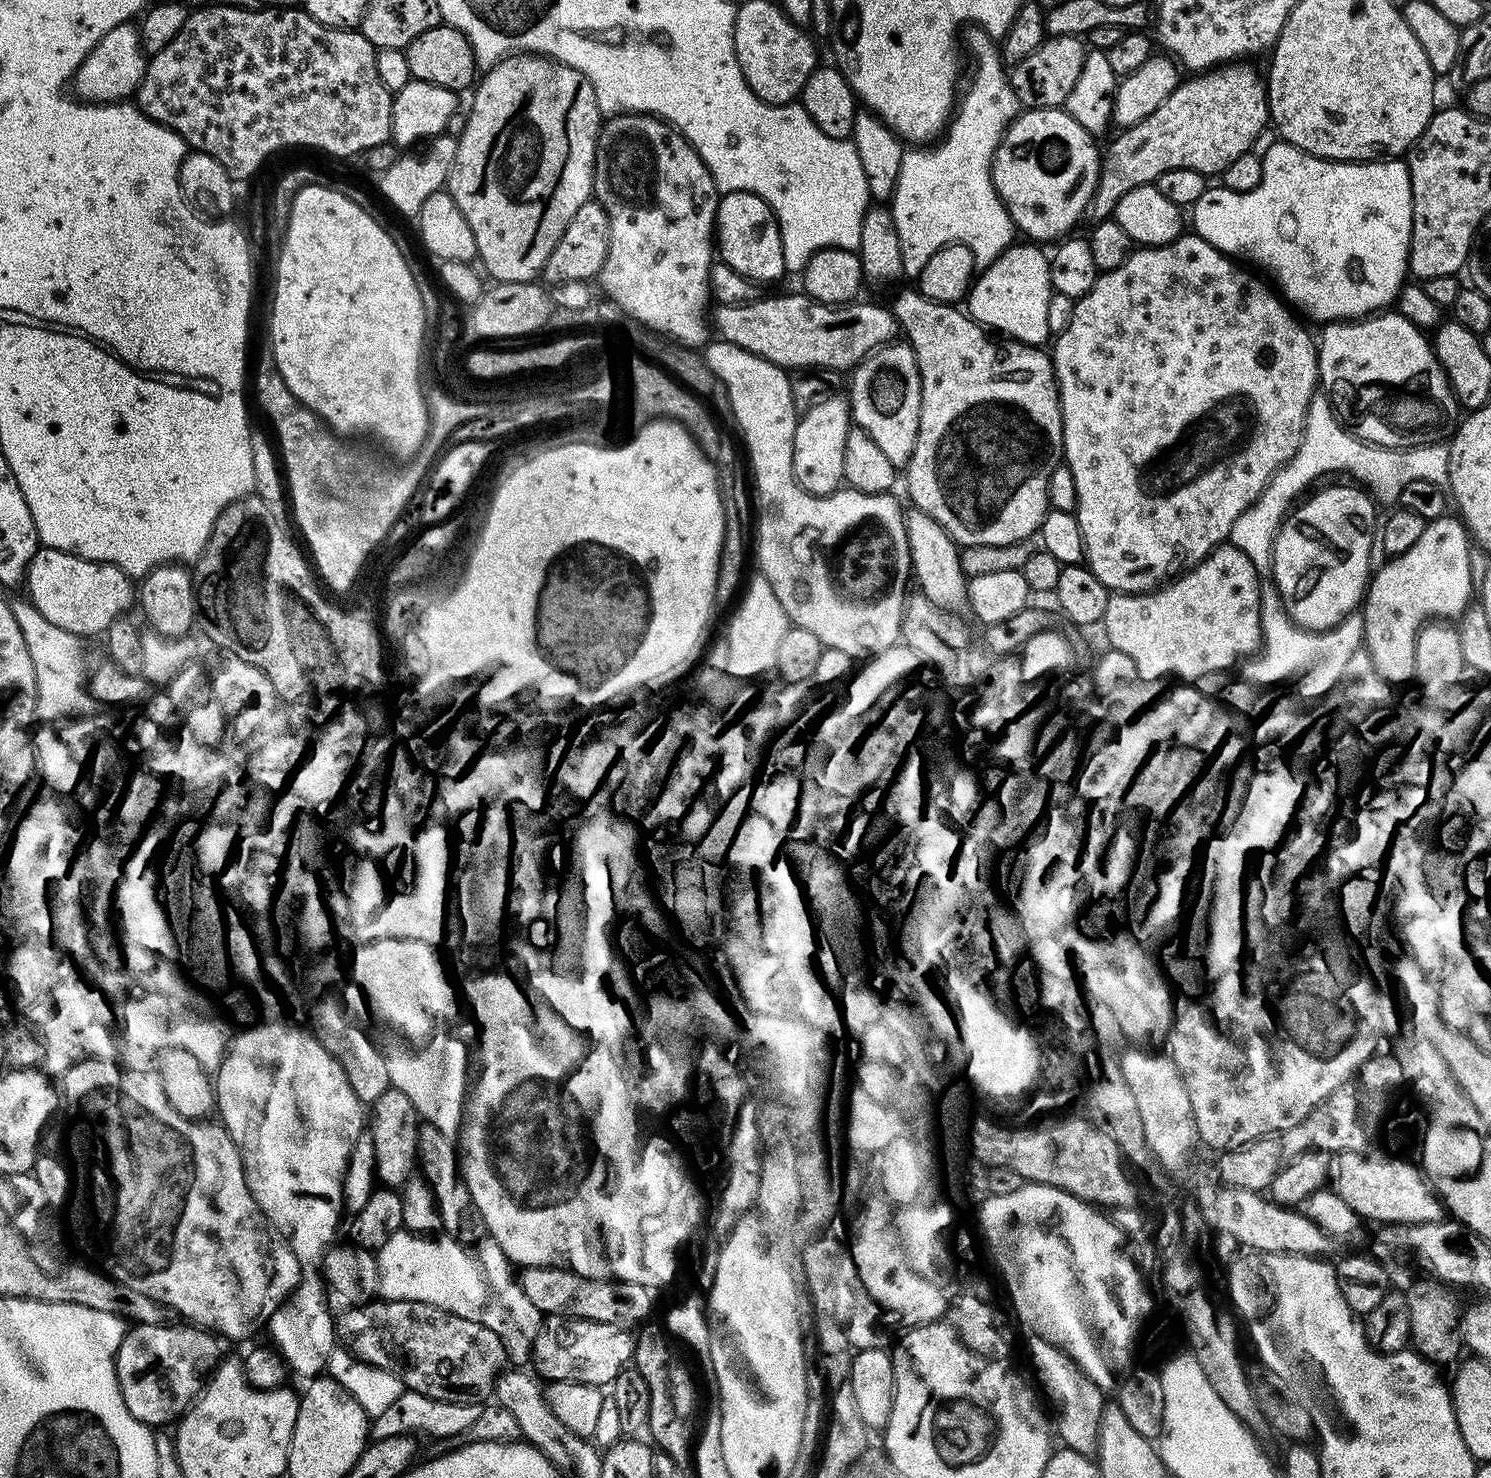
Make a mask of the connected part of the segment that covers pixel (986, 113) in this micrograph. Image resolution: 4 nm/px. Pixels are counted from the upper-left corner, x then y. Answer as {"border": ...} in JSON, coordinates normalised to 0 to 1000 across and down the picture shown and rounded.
{"border":[[[652,18],[649,20],[650,21],[649,32],[655,37],[655,49],[652,51],[652,58],[651,58],[647,62],[646,60],[645,64],[643,68],[643,72],[641,74],[640,78],[638,79],[637,83],[635,85],[632,93],[628,94],[624,99],[614,99],[611,101],[607,102],[606,106],[605,107],[605,115],[602,115],[602,123],[601,124],[601,127],[598,129],[597,140],[598,141],[598,147],[600,147],[600,153],[602,153],[602,161],[605,164],[605,180],[606,181],[606,187],[609,188],[610,188],[610,187],[612,187],[612,188],[616,187],[618,180],[621,180],[621,177],[624,177],[625,173],[629,169],[634,168],[635,165],[648,166],[653,172],[655,182],[661,182],[677,167],[683,160],[681,152],[677,147],[677,145],[675,142],[675,139],[672,137],[672,134],[669,131],[669,129],[665,122],[665,108],[668,106],[668,102],[672,96],[674,88],[675,88],[679,84],[679,82],[684,78],[685,71],[684,67],[680,64],[680,61],[679,60],[677,47],[675,45],[671,36],[669,35],[669,28],[663,24],[659,19]]]}

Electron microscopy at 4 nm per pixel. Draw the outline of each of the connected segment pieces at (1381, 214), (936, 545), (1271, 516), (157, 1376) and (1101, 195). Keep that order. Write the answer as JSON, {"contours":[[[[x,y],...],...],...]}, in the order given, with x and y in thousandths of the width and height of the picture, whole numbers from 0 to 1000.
{"contours":[[[[858,97],[852,98],[848,103],[846,103],[848,109],[846,123],[841,129],[828,130],[820,126],[808,127],[806,134],[803,134],[803,137],[799,139],[798,141],[798,152],[799,154],[799,152],[802,154],[800,154],[801,159],[805,160],[807,162],[812,164],[812,166],[822,171],[823,173],[831,175],[832,177],[840,176],[844,181],[848,181],[853,186],[854,190],[852,189],[852,191],[857,196],[858,200],[873,214],[878,214],[880,217],[885,217],[885,218],[901,218],[920,214],[930,209],[936,204],[936,200],[942,194],[943,187],[945,186],[944,171],[947,168],[947,136],[945,135],[946,118],[944,110],[939,107],[921,108],[920,110],[886,108],[885,106],[879,106],[878,103],[875,103],[865,97]]],[[[610,343],[606,347],[606,353],[608,364],[610,367],[612,390],[614,394],[614,392],[617,394],[616,400],[624,405],[626,410],[635,414],[646,415],[649,407],[649,392],[644,384],[644,371],[637,361],[634,361],[634,359],[632,359],[632,356],[617,344]]],[[[883,267],[880,269],[877,275],[877,282],[875,289],[875,296],[872,303],[853,322],[848,333],[837,343],[826,357],[825,367],[844,386],[850,386],[853,383],[853,367],[856,359],[862,349],[865,348],[869,335],[879,326],[882,322],[888,322],[890,319],[905,319],[921,336],[929,336],[933,340],[938,339],[942,329],[946,326],[956,325],[965,329],[971,327],[971,300],[954,300],[950,303],[925,303],[923,300],[917,300],[909,295],[906,295],[903,290],[899,286],[890,268]]],[[[118,895],[87,898],[78,913],[76,929],[80,948],[89,959],[100,965],[115,964],[131,947],[148,919],[148,907],[143,902],[133,897]]],[[[827,42],[797,53],[799,54],[791,55],[773,77],[742,95],[735,128],[727,143],[730,152],[744,148],[753,131],[767,124],[775,124],[782,115],[803,115],[803,118],[813,120],[815,116],[820,118],[828,107],[843,99],[842,94],[852,84],[850,60],[846,47],[844,49],[840,42]]]]}

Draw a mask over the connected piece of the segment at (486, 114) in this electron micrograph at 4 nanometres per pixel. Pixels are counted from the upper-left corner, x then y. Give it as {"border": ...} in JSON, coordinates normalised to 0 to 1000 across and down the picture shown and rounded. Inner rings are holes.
{"border":[[[344,37],[333,41],[327,47],[327,49],[321,52],[317,65],[317,74],[314,76],[314,82],[311,87],[307,89],[306,99],[306,109],[303,110],[303,116],[300,118],[299,129],[303,132],[304,137],[307,137],[307,142],[310,142],[310,147],[315,150],[315,156],[318,156],[318,164],[321,178],[325,178],[324,183],[331,187],[331,190],[337,191],[353,191],[359,190],[363,186],[366,180],[366,175],[369,175],[369,169],[374,166],[374,161],[377,161],[377,156],[382,153],[382,147],[385,147],[388,139],[392,138],[397,133],[397,116],[400,109],[400,91],[402,89],[404,76],[398,58],[388,47],[385,47],[379,43],[374,43],[368,41],[367,38],[359,37]]]}

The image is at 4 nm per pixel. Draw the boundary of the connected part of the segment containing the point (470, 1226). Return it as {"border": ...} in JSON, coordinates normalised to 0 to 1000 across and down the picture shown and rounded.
{"border":[[[284,759],[282,761],[281,792],[287,802],[291,805],[294,813],[294,821],[296,821],[296,832],[302,838],[312,843],[319,843],[327,836],[327,830],[325,822],[319,817],[318,811],[311,799],[309,792],[309,783],[305,773],[294,765],[294,762]]]}

